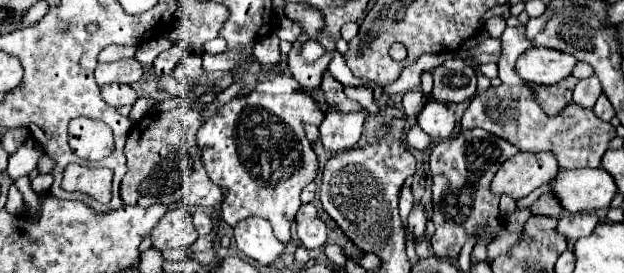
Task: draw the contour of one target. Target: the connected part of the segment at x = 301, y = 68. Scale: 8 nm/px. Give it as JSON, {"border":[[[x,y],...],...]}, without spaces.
{"border":[[[298,37],[294,43],[292,43],[292,51],[288,55],[288,65],[290,65],[290,71],[292,71],[292,77],[300,83],[300,87],[304,91],[316,91],[320,87],[320,79],[322,79],[322,73],[326,71],[328,63],[330,63],[330,57],[324,55],[320,57],[318,61],[314,63],[304,63],[300,57],[298,57],[298,51],[300,51],[300,45],[306,41],[306,37]]]}

